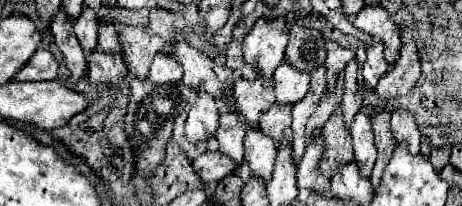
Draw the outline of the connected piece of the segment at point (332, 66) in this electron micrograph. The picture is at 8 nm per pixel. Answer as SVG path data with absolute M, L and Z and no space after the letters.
M326 41L326 75L328 75L328 91L334 91L336 87L336 79L338 75L344 71L344 67L354 59L354 53L340 47L338 43L334 41Z

